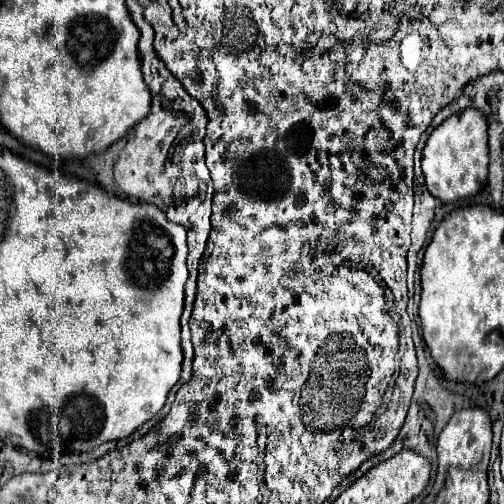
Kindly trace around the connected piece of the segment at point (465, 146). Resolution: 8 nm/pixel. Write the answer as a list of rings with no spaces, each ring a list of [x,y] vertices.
[[[464,108],[446,118],[428,138],[422,152],[426,188],[444,204],[474,196],[488,178],[488,122],[478,108]]]

